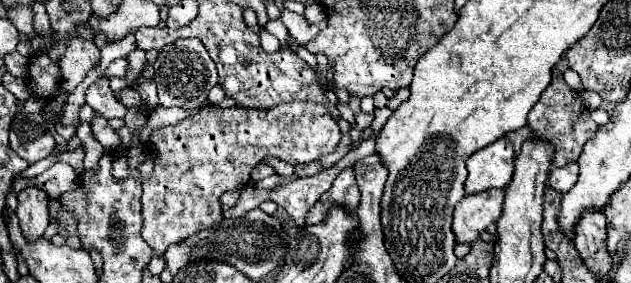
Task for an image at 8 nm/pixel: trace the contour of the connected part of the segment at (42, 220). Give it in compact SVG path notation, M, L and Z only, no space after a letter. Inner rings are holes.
M28 186L18 194L18 208L16 208L22 232L34 240L40 238L50 222L48 214L48 194L36 186Z

